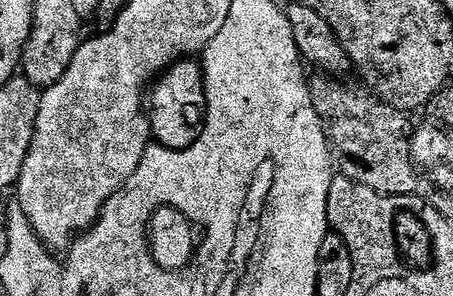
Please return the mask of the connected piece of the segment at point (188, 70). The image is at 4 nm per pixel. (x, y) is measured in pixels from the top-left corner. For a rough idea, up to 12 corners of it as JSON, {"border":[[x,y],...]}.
{"border":[[186,58],[147,96],[149,130],[189,148],[205,129],[205,73]]}

